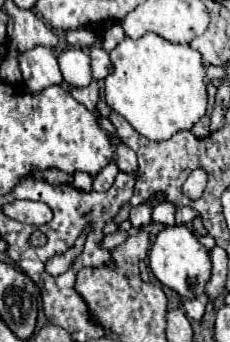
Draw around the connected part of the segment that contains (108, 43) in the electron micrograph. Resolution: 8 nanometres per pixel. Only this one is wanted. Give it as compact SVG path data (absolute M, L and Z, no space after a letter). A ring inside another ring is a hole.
M115 24L115 26L111 26L111 28L105 32L105 36L103 36L103 48L111 52L123 38L125 38L125 32L123 32L121 24Z

